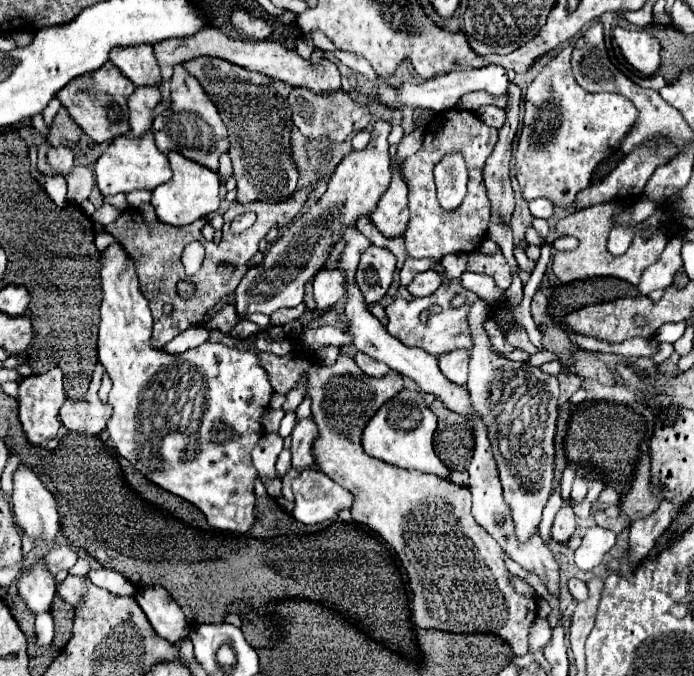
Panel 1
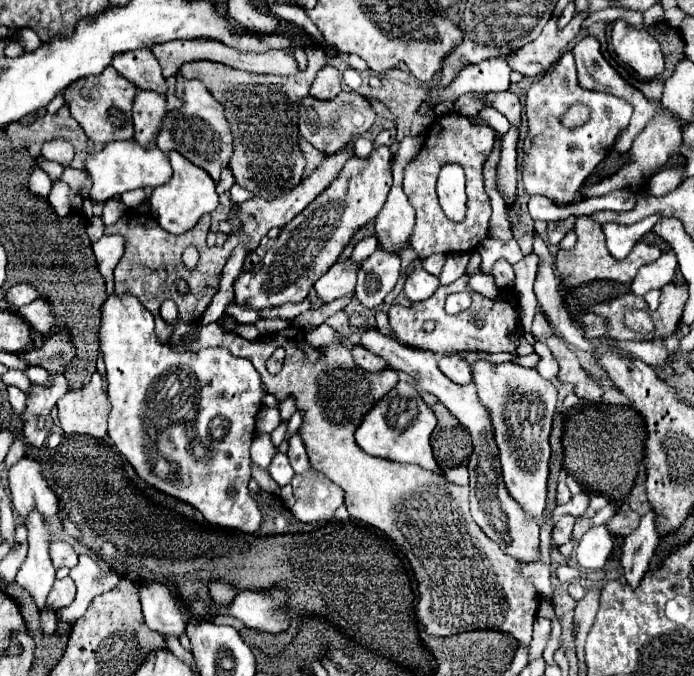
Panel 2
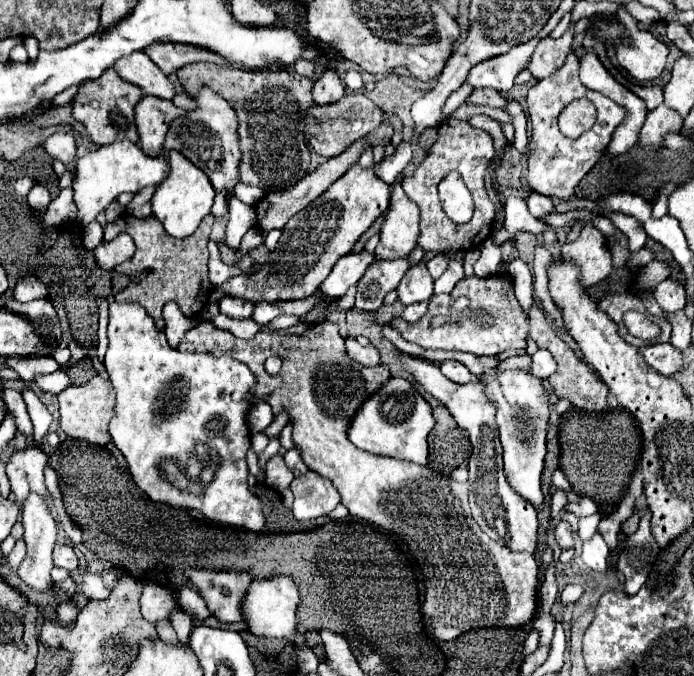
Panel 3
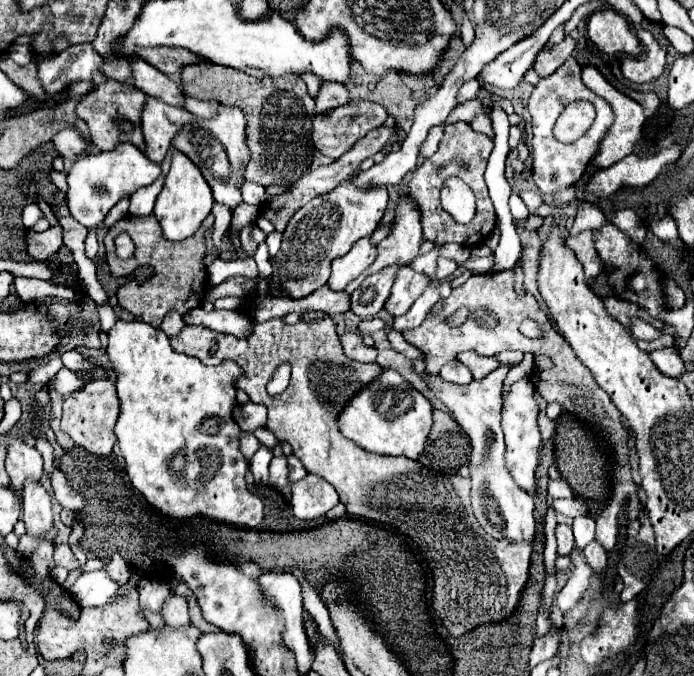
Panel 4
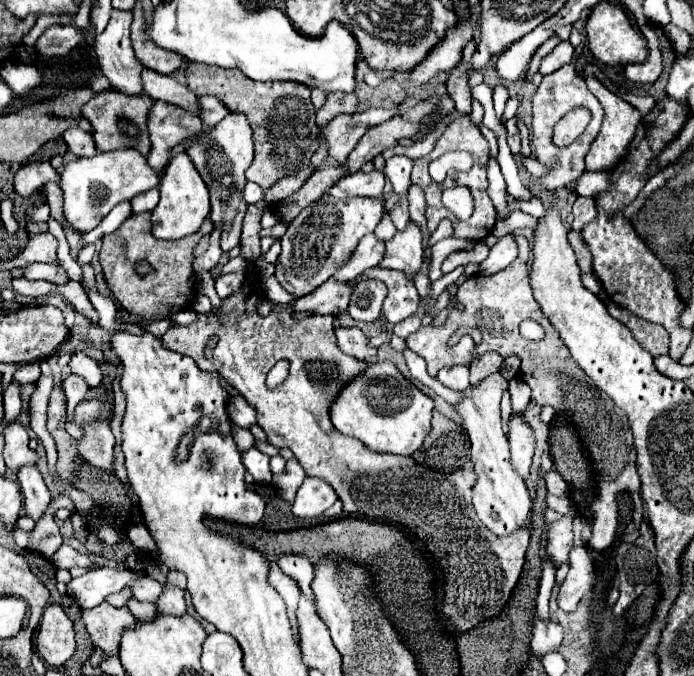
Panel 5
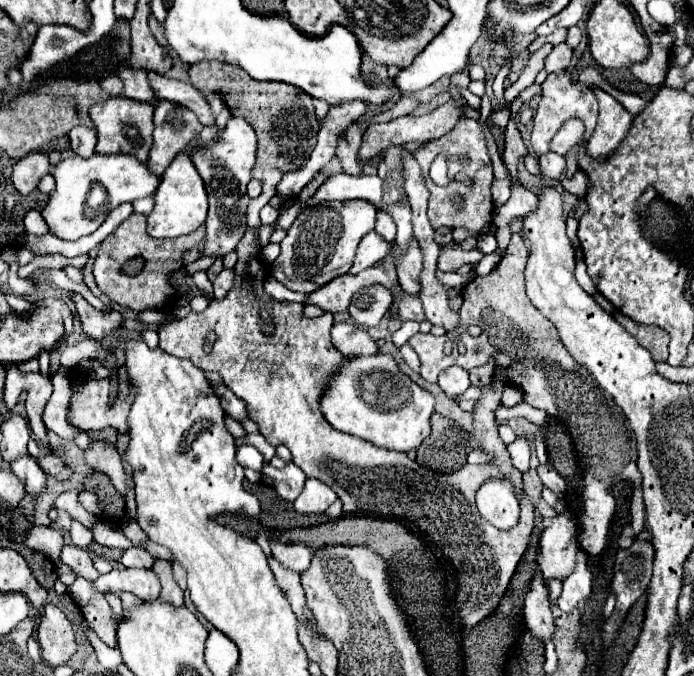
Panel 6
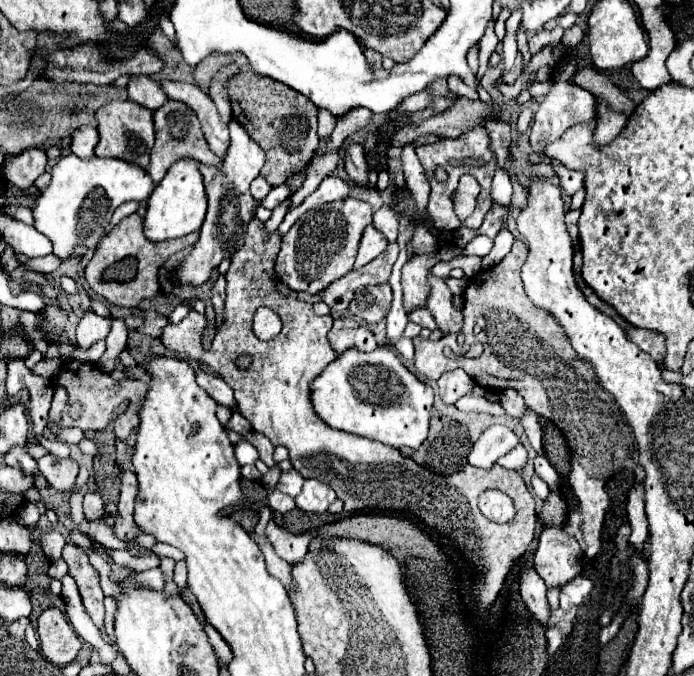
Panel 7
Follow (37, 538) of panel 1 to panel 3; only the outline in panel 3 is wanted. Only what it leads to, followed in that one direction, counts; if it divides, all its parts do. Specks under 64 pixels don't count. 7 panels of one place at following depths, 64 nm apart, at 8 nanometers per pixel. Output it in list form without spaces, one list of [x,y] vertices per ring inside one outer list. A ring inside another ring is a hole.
[[[22,448],[14,450],[8,458],[6,474],[12,484],[12,494],[18,504],[24,502],[28,492],[40,492],[48,498],[48,490],[44,486],[44,466],[48,456],[40,448]]]

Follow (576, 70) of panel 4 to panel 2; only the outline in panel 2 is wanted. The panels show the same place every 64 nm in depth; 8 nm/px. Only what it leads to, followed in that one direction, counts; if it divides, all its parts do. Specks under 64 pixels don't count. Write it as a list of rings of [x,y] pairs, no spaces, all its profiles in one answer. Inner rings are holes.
[[[566,52],[552,72],[540,76],[526,94],[526,120],[528,136],[524,138],[524,168],[522,182],[526,192],[546,196],[556,204],[574,202],[576,192],[584,180],[592,174],[598,162],[606,156],[606,150],[614,144],[622,128],[628,126],[632,106],[616,96],[606,96],[602,92],[584,90],[576,78],[576,64],[572,52]],[[574,102],[584,102],[592,108],[592,120],[580,126],[576,132],[568,132],[560,124],[560,114]]]

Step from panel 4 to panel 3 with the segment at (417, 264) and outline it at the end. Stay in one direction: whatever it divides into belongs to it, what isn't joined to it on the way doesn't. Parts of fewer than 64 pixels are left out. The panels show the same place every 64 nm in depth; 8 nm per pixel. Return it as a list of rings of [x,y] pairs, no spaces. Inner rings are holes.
[[[410,260],[374,262],[358,282],[354,308],[364,312],[376,312],[382,306],[384,296],[390,290],[396,290],[396,284],[400,284],[404,272],[412,268],[412,264],[420,264],[420,262],[410,262]]]

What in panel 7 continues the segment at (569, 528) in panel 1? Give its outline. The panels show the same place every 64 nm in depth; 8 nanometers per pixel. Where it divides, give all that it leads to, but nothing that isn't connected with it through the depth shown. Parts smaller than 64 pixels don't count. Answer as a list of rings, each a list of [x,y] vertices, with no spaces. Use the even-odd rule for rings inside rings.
[[[564,524],[544,528],[534,554],[534,570],[548,588],[564,586],[580,572],[580,546],[572,536],[564,536]]]

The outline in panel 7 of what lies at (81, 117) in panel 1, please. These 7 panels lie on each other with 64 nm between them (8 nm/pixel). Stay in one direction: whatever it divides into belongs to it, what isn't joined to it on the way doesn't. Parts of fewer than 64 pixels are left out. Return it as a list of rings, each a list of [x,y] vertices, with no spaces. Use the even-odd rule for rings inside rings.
[[[126,100],[126,102],[108,102],[96,112],[98,120],[98,132],[100,132],[100,142],[96,146],[96,156],[102,158],[120,158],[126,162],[132,162],[140,168],[148,168],[150,162],[150,150],[154,146],[154,122],[152,122],[152,112],[148,108]]]

